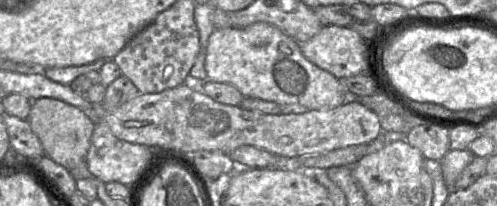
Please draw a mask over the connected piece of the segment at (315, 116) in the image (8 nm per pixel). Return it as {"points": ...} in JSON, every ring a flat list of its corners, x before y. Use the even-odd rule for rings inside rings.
{"points":[[186,84,159,93,140,93,114,111,94,106,93,119,94,124,98,119,104,120,121,140,187,154,203,150,229,154,239,146,251,145,275,156,294,158,369,144,383,131,377,114,358,99,348,98,342,105,331,109,265,114,216,102]]}

